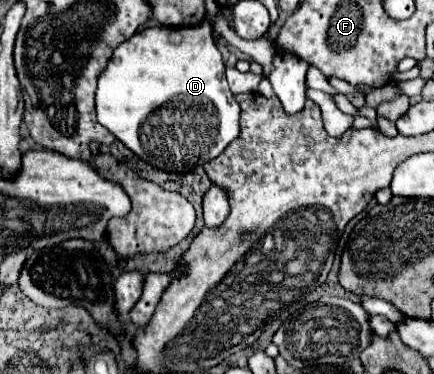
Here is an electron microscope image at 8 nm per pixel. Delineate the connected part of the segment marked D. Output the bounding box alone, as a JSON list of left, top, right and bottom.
[96,21,240,173]

